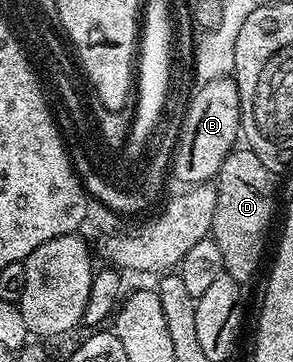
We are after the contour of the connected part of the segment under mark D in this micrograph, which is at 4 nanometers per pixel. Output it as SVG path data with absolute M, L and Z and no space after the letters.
M247 146L237 147L222 162L214 177L216 209L212 223L211 239L222 250L222 262L227 275L244 286L260 268L264 256L264 235L272 224L272 211L276 208L274 173L262 166L262 158Z

